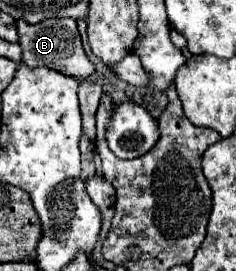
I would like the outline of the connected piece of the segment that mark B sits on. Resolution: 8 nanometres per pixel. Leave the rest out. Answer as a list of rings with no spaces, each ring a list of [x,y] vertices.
[[[73,18],[43,20],[39,24],[27,24],[23,20],[17,20],[17,34],[19,34],[19,46],[23,50],[23,62],[31,68],[47,66],[51,70],[57,70],[81,80],[89,78],[95,72],[95,64],[83,52],[81,38],[77,32],[77,22]]]

